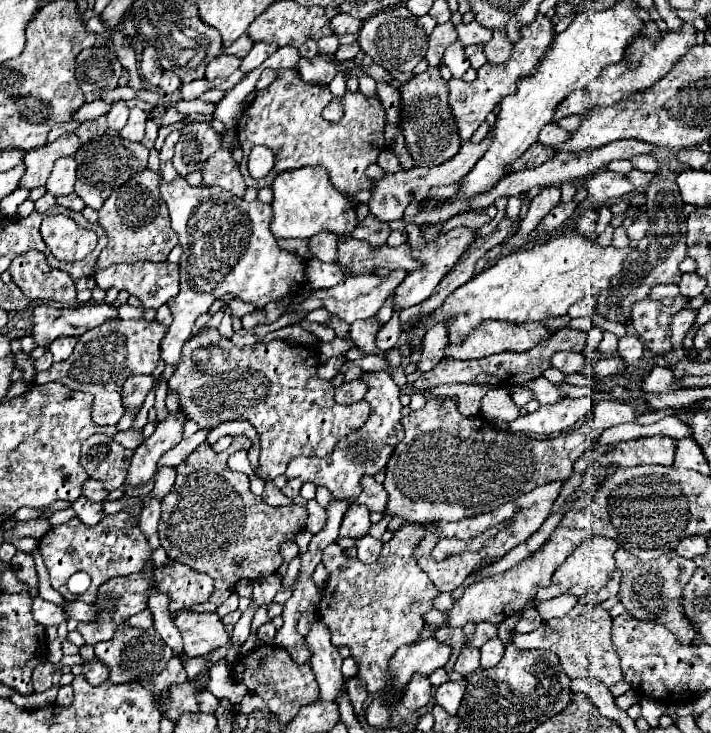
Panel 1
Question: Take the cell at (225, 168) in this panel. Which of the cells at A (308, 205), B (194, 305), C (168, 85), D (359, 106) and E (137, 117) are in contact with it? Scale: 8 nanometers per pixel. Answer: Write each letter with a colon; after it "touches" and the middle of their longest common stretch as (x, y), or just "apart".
A: apart
B: touches (223, 189)
C: apart
D: touches (241, 175)
E: apart

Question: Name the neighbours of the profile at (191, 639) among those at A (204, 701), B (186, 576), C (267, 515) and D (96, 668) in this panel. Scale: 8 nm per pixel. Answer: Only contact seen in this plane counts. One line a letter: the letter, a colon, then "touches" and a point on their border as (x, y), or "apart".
A: apart
B: touches (181, 610)
C: touches (202, 611)
D: apart

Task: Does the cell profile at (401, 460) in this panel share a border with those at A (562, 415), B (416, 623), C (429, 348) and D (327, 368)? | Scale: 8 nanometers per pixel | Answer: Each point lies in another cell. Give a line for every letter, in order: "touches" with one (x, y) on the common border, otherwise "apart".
A: touches (541, 436)
B: touches (424, 524)
C: apart
D: apart

